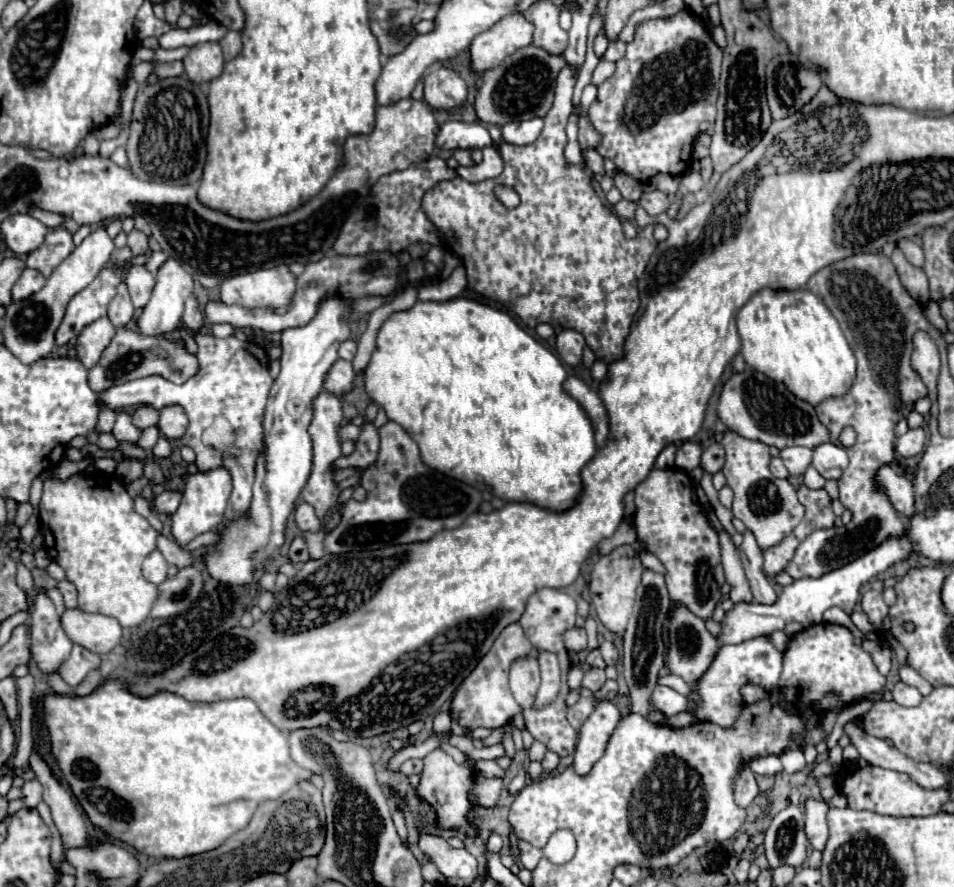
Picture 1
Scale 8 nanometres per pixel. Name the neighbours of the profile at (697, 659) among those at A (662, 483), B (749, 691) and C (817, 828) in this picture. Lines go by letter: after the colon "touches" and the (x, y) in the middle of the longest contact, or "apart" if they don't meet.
A: touches (687, 611)
B: apart
C: apart

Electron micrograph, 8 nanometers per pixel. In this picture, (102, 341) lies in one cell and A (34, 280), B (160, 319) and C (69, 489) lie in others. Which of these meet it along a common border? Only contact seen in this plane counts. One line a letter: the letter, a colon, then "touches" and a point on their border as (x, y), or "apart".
A: apart
B: apart
C: apart

